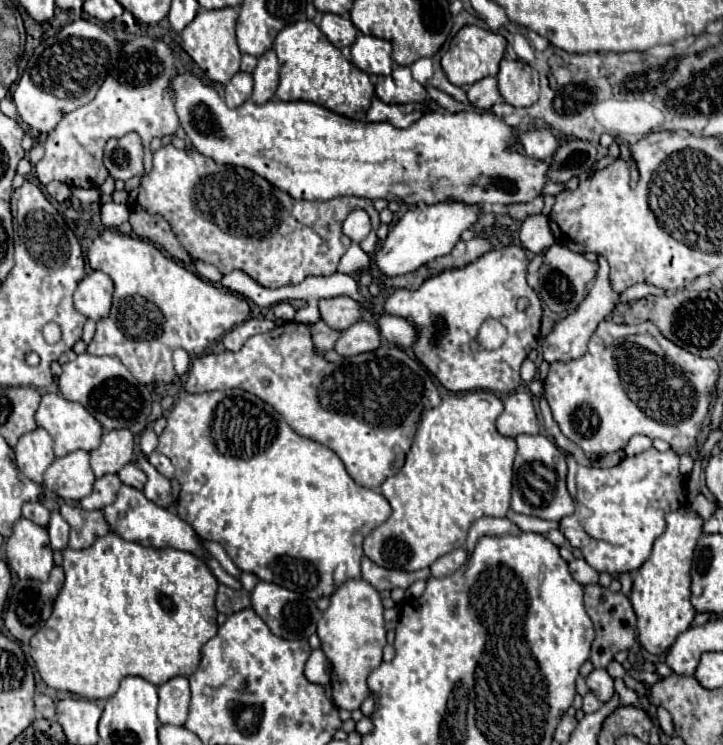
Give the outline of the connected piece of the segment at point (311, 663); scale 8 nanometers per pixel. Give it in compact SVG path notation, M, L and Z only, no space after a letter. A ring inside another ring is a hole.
M312 650L308 660L306 660L306 668L304 668L304 674L306 678L312 682L312 684L328 684L330 682L330 664L324 656L322 650Z

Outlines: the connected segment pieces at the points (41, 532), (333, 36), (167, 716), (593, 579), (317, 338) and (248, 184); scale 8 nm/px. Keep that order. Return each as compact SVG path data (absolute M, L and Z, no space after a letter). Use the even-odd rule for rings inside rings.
M20 518L6 542L6 558L10 570L14 570L18 578L46 582L54 566L46 528L38 528L34 522Z
M324 14L320 22L320 30L336 48L350 48L358 36L358 30L352 24L352 20L346 20L338 14Z
M172 678L158 686L160 702L158 702L158 718L162 724L176 724L182 726L188 716L188 706L190 706L190 688L188 688L188 678Z
M572 560L570 562L570 574L582 586L598 584L598 572L592 566L588 566L586 560Z
M318 320L310 326L310 334L312 334L314 346L318 346L320 350L332 350L334 340L338 340L338 332L332 330L328 324L324 324L322 320Z
M172 144L154 152L152 172L140 180L136 204L150 214L162 214L192 258L216 266L222 274L230 274L236 268L244 270L266 288L298 284L308 276L332 274L342 252L350 248L350 238L340 232L340 222L344 222L352 210L364 208L372 218L372 232L360 242L360 248L364 248L366 254L374 254L378 242L376 230L380 226L372 200L354 196L334 198L334 202L328 204L326 244L326 238L300 224L280 206L274 186L262 176L240 166L216 164L194 148L178 150Z

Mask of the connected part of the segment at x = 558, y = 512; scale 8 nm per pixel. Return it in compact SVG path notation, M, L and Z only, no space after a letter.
M542 434L516 438L518 454L514 460L514 482L512 482L512 510L518 514L560 522L564 516L574 514L574 500L566 490L566 458L554 446L554 442Z

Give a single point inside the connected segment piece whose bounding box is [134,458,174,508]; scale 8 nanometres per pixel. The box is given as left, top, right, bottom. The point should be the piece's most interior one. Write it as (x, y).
(157, 489)

